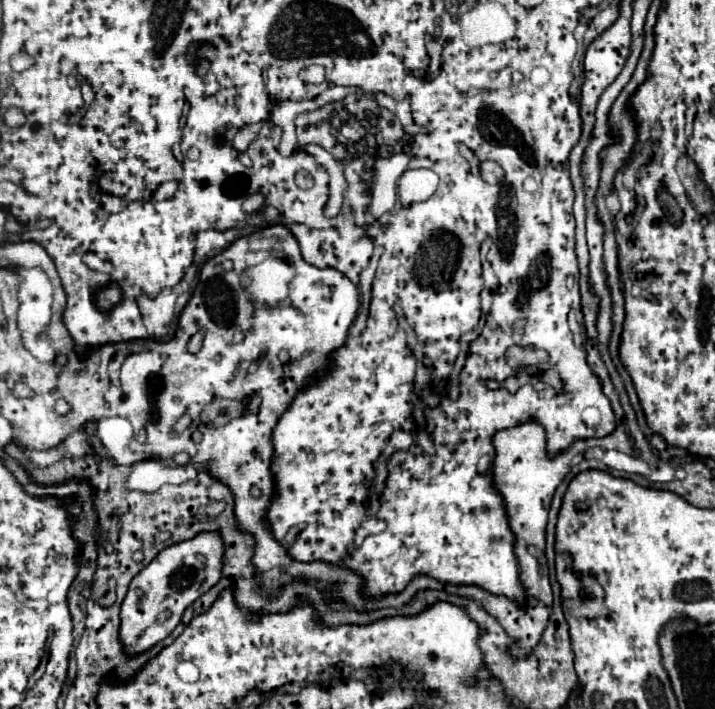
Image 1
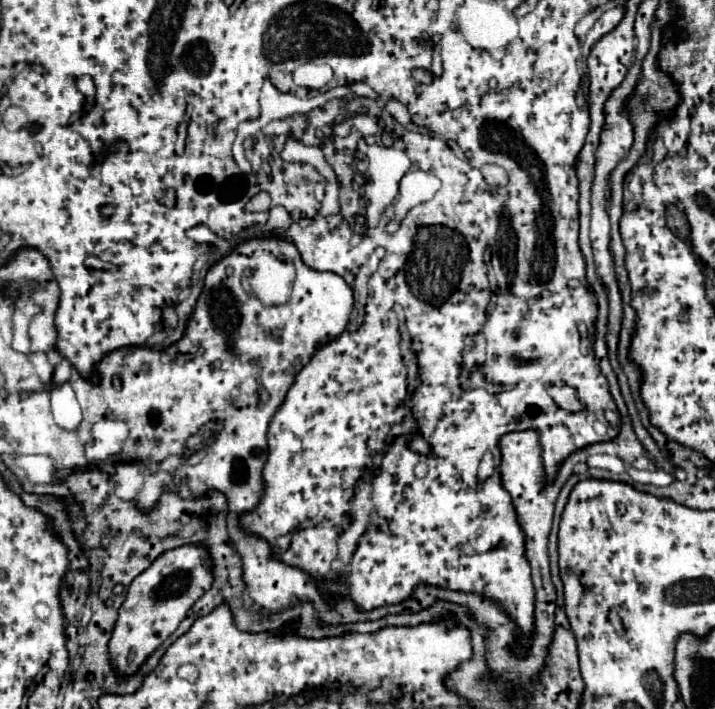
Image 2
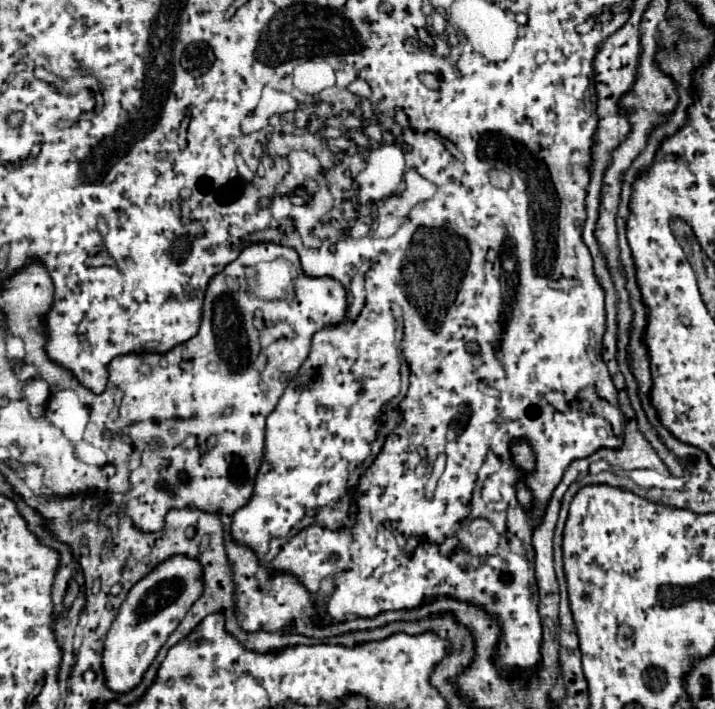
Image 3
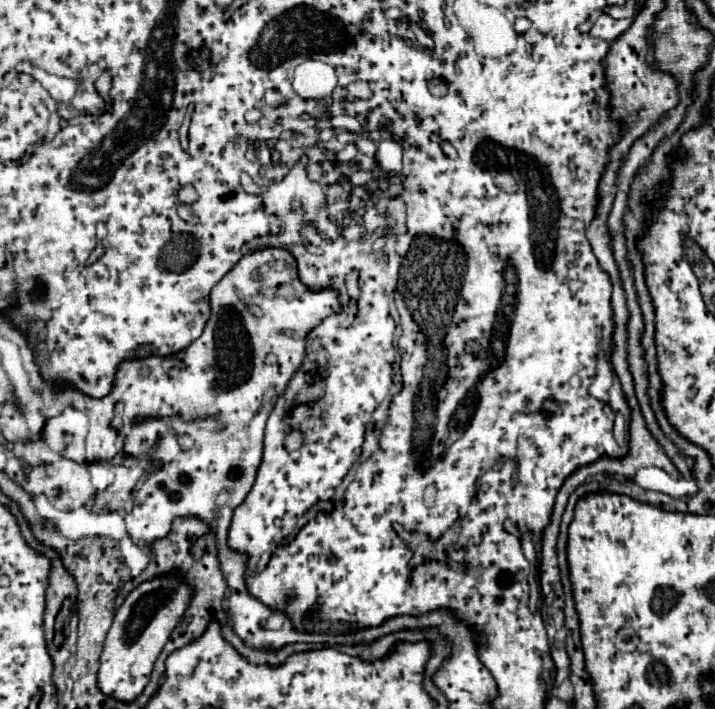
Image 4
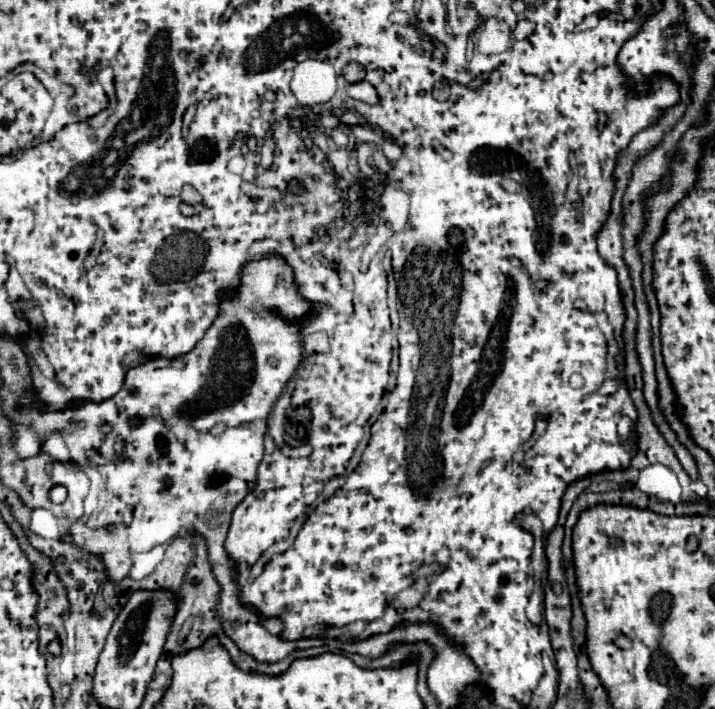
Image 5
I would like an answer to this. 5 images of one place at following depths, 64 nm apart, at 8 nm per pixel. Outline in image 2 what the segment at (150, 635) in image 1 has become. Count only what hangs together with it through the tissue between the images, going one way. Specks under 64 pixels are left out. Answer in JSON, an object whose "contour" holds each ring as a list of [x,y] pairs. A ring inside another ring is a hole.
{"contour":[[[184,544],[160,554],[150,568],[132,580],[110,640],[110,660],[120,676],[134,674],[140,664],[178,628],[192,604],[212,586],[212,558],[202,544]]]}

